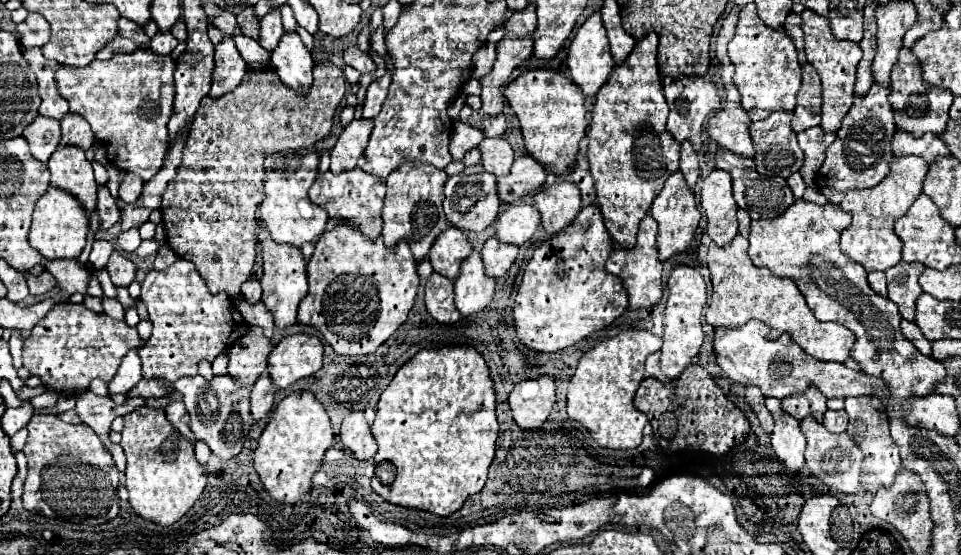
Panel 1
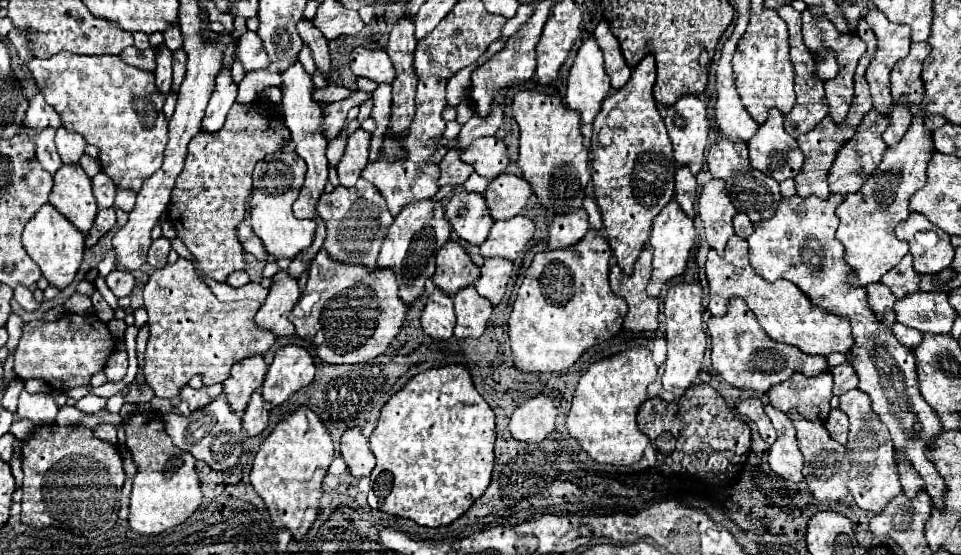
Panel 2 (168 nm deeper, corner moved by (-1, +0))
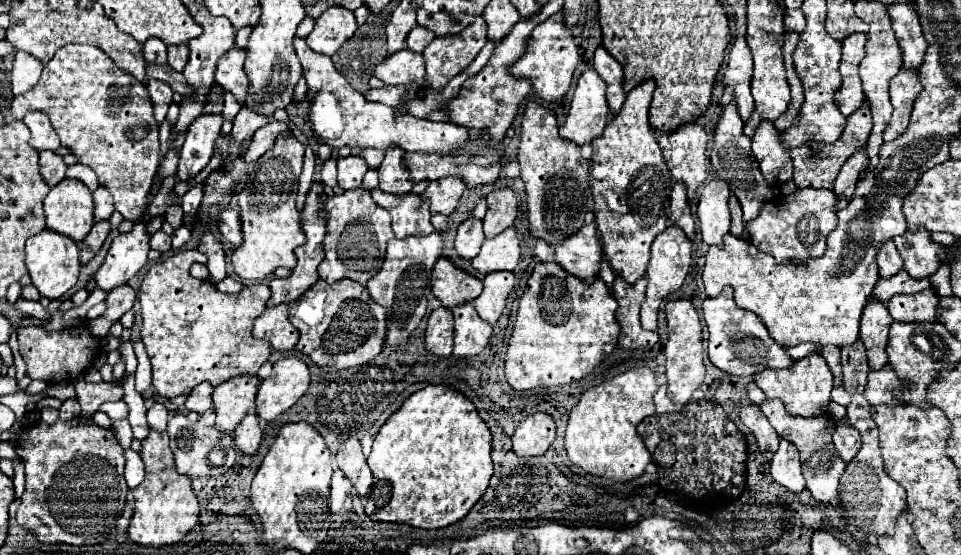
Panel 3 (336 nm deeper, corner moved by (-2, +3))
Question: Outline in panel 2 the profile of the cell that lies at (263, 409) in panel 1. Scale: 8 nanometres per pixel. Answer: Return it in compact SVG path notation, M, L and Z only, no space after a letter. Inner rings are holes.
M257 390L251 394L249 406L243 414L243 428L247 430L249 436L255 436L255 434L261 434L265 430L267 420L269 420L269 408L267 408L265 400L261 398L261 392Z

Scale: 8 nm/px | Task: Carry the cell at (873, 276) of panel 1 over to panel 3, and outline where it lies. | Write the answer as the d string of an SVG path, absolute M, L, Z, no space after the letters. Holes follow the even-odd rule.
M870 299L860 323L860 341L866 347L868 365L872 371L882 369L886 365L886 341L888 341L888 329L892 325L892 317L882 301Z

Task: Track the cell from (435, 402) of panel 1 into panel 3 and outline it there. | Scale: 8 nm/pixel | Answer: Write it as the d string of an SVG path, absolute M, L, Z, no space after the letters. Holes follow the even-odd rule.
M428 385L422 391L416 391L374 437L372 453L368 457L374 483L370 501L366 501L366 515L372 521L396 521L422 529L440 529L460 521L482 497L490 483L490 443L492 435L470 399L454 389L446 389L444 385Z

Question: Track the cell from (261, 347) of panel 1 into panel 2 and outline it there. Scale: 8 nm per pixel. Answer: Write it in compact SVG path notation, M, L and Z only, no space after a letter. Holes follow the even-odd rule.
M261 354L243 358L241 362L233 364L229 378L223 382L223 390L233 410L241 412L247 408L249 396L263 384L265 374L267 374L267 364Z

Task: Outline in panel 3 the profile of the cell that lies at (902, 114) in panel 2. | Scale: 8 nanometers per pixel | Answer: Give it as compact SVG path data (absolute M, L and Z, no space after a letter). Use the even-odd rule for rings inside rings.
M900 69L894 79L890 79L890 101L894 107L892 121L884 131L884 141L894 141L900 137L906 127L914 107L918 93L922 91L922 83L918 81L918 69Z

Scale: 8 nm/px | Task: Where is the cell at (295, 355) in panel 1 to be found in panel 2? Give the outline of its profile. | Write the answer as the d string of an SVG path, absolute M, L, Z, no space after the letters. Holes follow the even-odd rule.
M287 344L277 350L265 376L261 394L271 404L285 402L293 392L307 386L315 376L315 362L305 346Z

